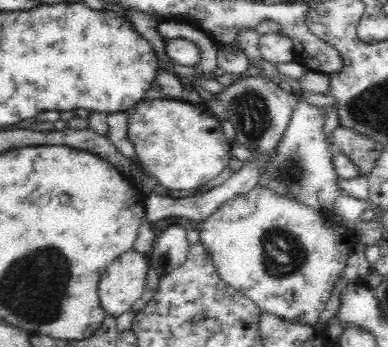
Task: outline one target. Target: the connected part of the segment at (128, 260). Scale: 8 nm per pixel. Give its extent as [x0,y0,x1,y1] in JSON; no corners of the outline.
[98,249,149,318]

